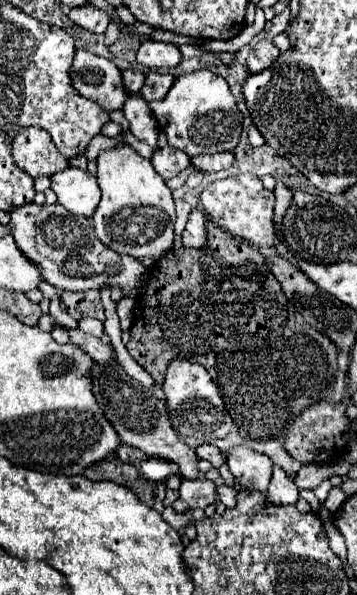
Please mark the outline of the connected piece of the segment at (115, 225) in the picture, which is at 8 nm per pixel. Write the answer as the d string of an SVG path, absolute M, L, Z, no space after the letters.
M129 144L103 150L97 158L97 182L103 198L93 214L97 238L115 250L133 258L149 256L159 260L173 246L175 204L171 190L151 166L151 160L137 154Z

